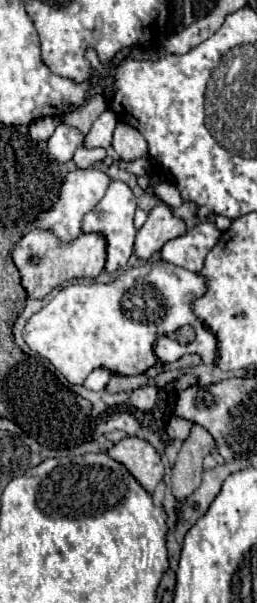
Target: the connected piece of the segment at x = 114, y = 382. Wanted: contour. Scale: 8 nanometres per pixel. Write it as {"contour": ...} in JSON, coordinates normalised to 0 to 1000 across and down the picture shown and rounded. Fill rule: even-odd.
{"contour":[[[650,604],[650,607],[595,607],[580,617],[541,620],[541,624],[471,624],[471,620],[440,620],[409,647],[416,647],[416,650],[432,650],[432,653],[533,647],[533,643],[549,643],[556,637],[572,637],[572,630],[580,630],[580,627],[611,624],[619,617],[634,617],[634,614],[650,614],[650,610],[665,610],[665,604]]]}

